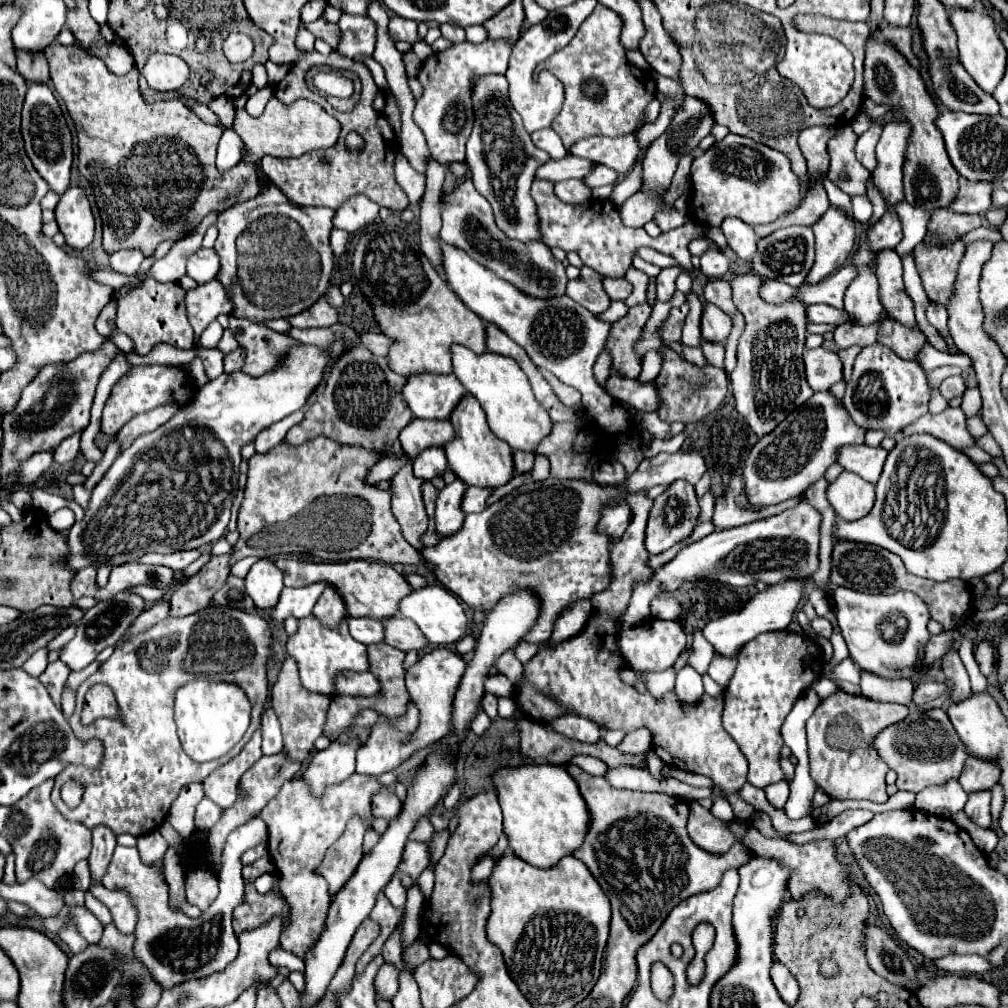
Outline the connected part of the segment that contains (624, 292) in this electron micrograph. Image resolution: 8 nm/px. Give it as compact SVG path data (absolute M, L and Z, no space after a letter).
M605 278L603 284L611 300L625 300L633 290L633 286L625 278Z

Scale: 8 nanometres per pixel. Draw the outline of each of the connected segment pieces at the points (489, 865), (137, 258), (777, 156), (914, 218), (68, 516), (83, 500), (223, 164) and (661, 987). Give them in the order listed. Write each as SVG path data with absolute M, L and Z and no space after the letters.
M486 857L478 862L472 869L471 880L476 883L488 879L493 870L497 858Z
M127 248L127 250L117 250L117 252L113 252L109 266L111 266L115 272L121 272L121 274L133 274L133 272L139 270L139 266L141 266L143 260L145 260L145 256L143 256L141 250Z
M727 134L693 160L691 186L693 198L689 212L693 220L709 226L721 226L725 216L735 216L753 226L769 224L789 214L801 200L799 178L791 172L789 158L779 150L737 134Z
M903 202L903 206L897 212L899 212L901 226L903 226L903 240L895 250L897 250L899 256L905 256L925 238L927 222L929 222L929 211L913 208L907 202Z
M61 508L61 510L53 512L51 516L47 516L47 522L55 530L67 530L67 528L73 526L75 518L73 518L73 512L69 508Z
M83 483L82 484L73 485L72 488L73 488L73 496L74 496L75 501L83 509L86 509L88 504L89 504L91 492L87 491L84 488Z
M225 130L221 140L219 140L219 150L217 150L217 168L219 168L219 172L231 170L233 166L239 164L241 148L243 148L241 138L233 130Z
M653 964L653 970L651 970L651 986L653 986L653 992L659 1000L667 1000L673 992L673 976L671 972L661 964Z

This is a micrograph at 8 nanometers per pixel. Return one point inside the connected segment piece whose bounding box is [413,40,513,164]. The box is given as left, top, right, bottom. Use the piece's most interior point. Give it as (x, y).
(444, 112)

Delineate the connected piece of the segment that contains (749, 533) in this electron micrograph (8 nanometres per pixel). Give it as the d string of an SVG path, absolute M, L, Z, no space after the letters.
M801 502L799 506L777 516L739 528L717 530L699 542L693 542L671 562L655 570L647 584L637 584L627 610L617 620L619 630L643 624L649 618L651 598L665 592L675 592L683 580L719 580L729 586L749 586L755 582L765 582L771 586L785 580L809 580L819 568L819 522L819 512L807 502Z

